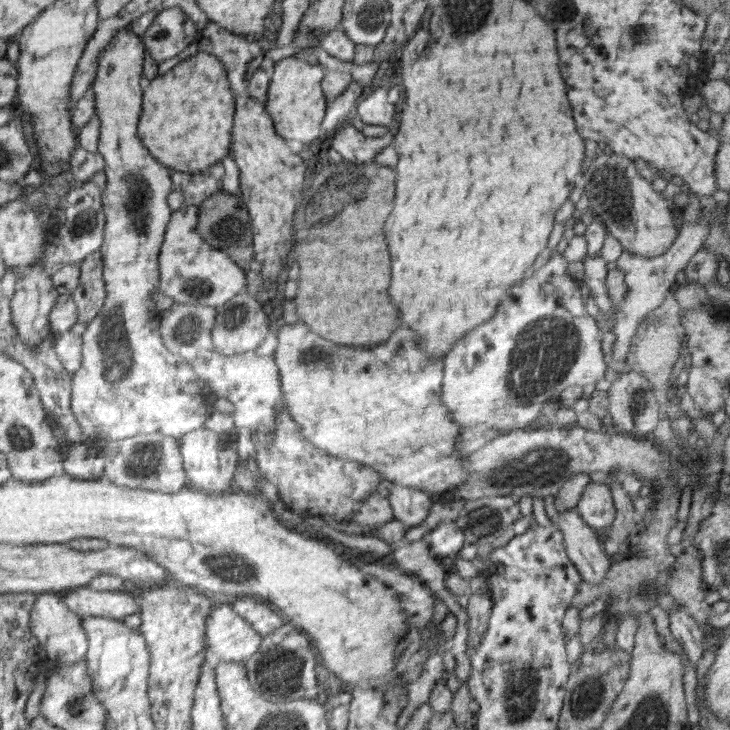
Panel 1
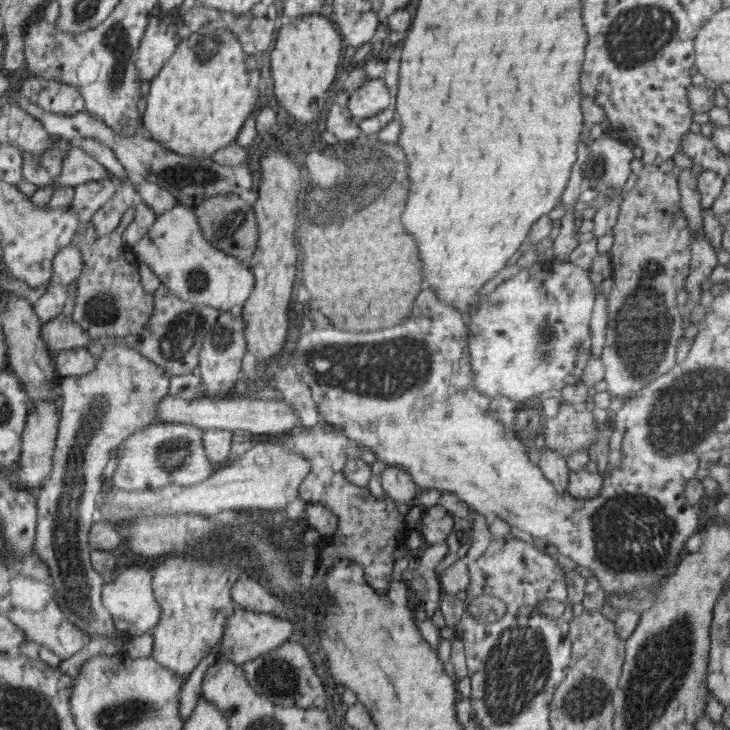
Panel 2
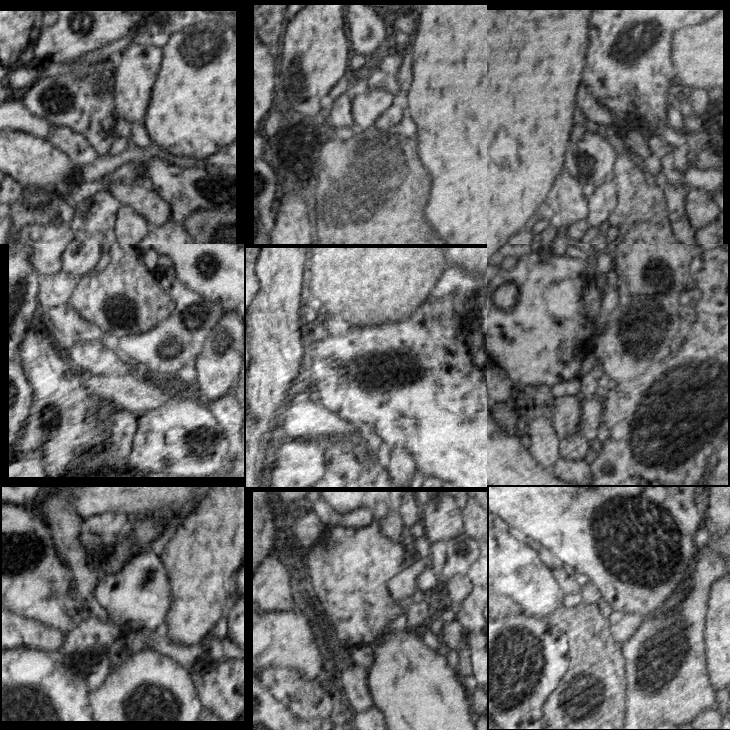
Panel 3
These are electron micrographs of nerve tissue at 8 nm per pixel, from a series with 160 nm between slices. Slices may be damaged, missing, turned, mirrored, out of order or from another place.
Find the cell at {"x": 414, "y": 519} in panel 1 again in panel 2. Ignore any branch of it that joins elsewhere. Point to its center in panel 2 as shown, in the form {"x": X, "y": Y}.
{"x": 397, "y": 482}

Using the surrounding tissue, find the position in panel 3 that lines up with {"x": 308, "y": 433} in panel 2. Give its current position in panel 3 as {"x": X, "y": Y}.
{"x": 310, "y": 437}

